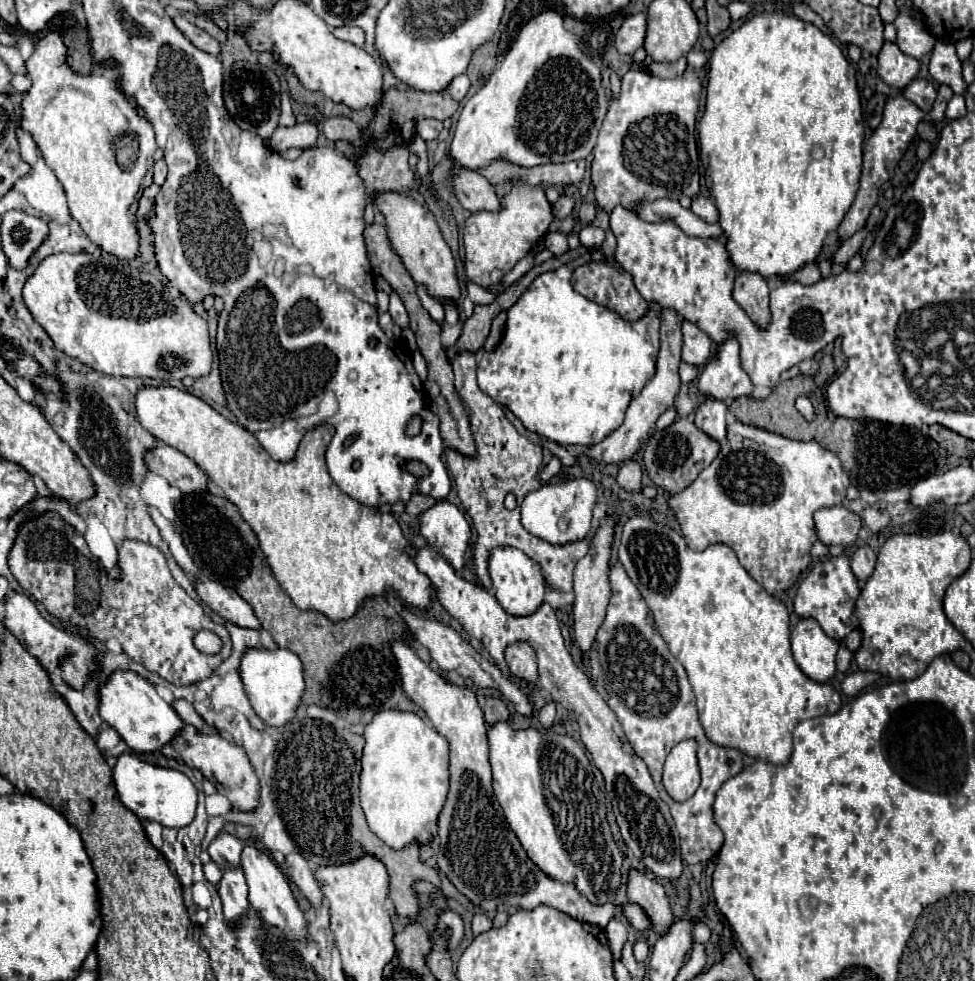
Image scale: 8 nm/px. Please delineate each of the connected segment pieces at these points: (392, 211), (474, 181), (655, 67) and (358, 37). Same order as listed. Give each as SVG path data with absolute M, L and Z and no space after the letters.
M370 193L370 197L374 201L374 207L384 215L384 225L388 229L392 249L402 257L402 263L412 279L418 285L424 285L426 291L430 291L430 295L434 295L440 303L452 301L456 305L460 299L456 263L450 247L446 245L438 229L434 215L404 193Z
M460 169L456 175L452 175L452 185L456 191L456 197L460 205L468 211L500 211L500 195L498 187L492 185L484 175Z
M682 57L682 59L678 59L676 63L650 63L648 65L648 69L650 69L650 73L652 75L656 75L656 77L660 77L660 79L672 79L672 77L678 77L678 75L682 75L684 73L684 69L686 69L686 59Z
M336 27L332 33L342 41L350 41L358 47L364 45L364 31L360 27Z

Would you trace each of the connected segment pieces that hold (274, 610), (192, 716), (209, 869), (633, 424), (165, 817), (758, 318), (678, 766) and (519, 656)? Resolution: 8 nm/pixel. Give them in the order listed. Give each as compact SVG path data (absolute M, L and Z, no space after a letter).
M212 491L182 495L176 503L176 527L202 577L220 581L238 591L238 595L252 605L262 627L270 631L274 641L300 657L306 681L302 695L304 705L332 707L348 723L364 725L384 709L420 713L400 687L390 641L396 633L404 633L406 625L398 609L390 605L386 597L366 599L354 617L338 623L326 619L326 615L318 615L318 611L300 611L274 579L250 525L244 523L238 509L228 499Z
M176 699L176 701L172 703L172 707L174 707L174 709L176 709L176 713L182 717L182 721L184 721L184 723L194 725L198 731L202 731L204 721L202 721L202 717L196 713L196 709L194 709L188 701L184 701L184 699Z
M208 861L208 863L204 863L204 875L212 885L218 885L218 881L222 877L222 871L214 861Z
M664 309L662 315L662 325L660 325L660 353L658 353L658 363L656 363L656 375L646 383L642 393L632 399L624 423L608 435L602 443L592 445L586 455L590 459L596 459L598 463L622 463L630 459L636 451L640 451L644 439L648 437L650 429L654 427L656 419L674 403L674 397L680 389L680 377L678 377L678 363L680 363L680 353L682 353L682 333L680 333L680 317L672 309Z
M122 753L112 773L120 801L142 821L152 819L164 827L186 827L194 819L196 787L184 773L170 767L150 765L134 753Z
M738 271L736 281L734 281L734 301L746 311L746 315L758 323L758 325L768 325L770 321L770 309L768 309L768 281L750 271Z
M686 739L670 751L664 763L662 783L674 801L686 801L694 795L700 783L694 739Z
M518 641L506 649L506 665L512 673L512 677L524 679L528 685L534 685L538 679L538 669L536 669L536 653L534 649Z

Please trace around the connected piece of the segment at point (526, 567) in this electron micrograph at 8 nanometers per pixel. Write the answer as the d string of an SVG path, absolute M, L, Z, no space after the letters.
M498 547L492 551L490 577L492 577L494 589L496 589L494 595L508 615L516 615L516 617L532 615L544 603L546 579L542 575L542 569L528 555L524 555L522 551L514 549L514 547Z

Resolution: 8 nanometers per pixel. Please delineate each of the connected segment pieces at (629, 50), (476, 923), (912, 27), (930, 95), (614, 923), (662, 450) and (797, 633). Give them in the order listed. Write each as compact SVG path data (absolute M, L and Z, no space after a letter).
M636 13L630 15L616 33L616 49L622 55L632 55L638 47L642 47L646 35L646 15Z
M476 913L474 915L474 921L472 921L472 929L474 929L474 935L482 933L482 931L488 931L492 927L492 921L488 919L488 915L484 913Z
M902 13L894 19L894 25L896 25L896 43L906 55L921 60L922 56L933 49L935 38L916 19Z
M914 79L902 89L904 97L910 99L914 105L918 105L922 111L930 111L936 99L936 87L926 79Z
M610 919L610 923L606 925L604 931L606 931L606 937L608 937L614 959L620 959L622 945L626 943L626 927L618 919Z
M680 417L670 427L662 429L662 431L654 431L654 435L648 439L648 443L644 447L644 467L650 475L650 479L654 481L654 485L658 485L664 491L668 491L670 495L674 495L674 493L684 491L700 475L700 471L716 459L718 451L720 451L718 441L714 441L706 433L702 433L694 425L692 417Z
M800 619L792 627L790 639L794 659L810 679L824 683L836 673L836 651L840 643L830 639L816 619Z

